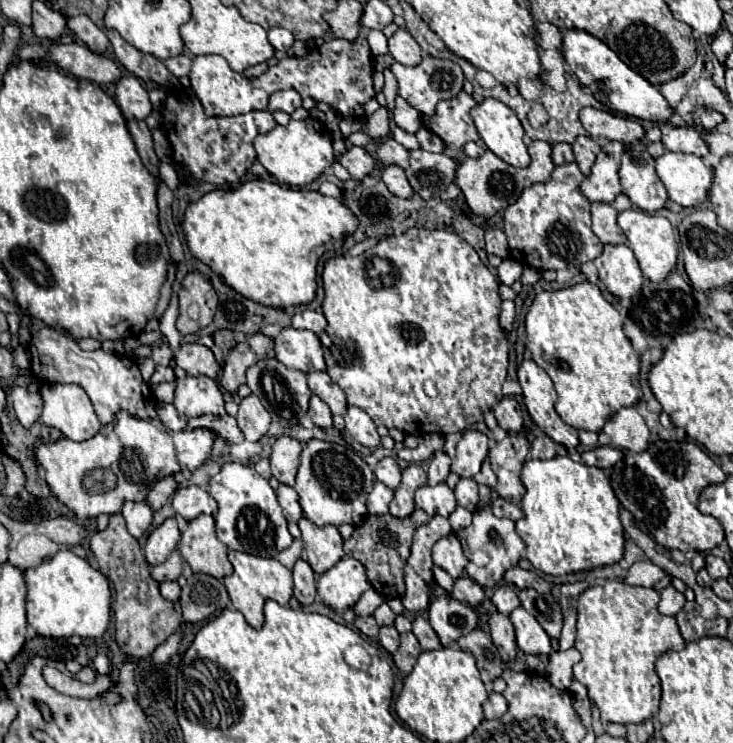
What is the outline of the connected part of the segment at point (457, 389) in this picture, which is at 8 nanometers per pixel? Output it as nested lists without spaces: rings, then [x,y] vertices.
[[[410,229],[402,235],[392,235],[386,239],[380,239],[376,247],[364,251],[358,257],[342,255],[328,259],[322,273],[326,299],[322,303],[324,315],[328,319],[326,331],[320,335],[320,343],[324,347],[324,359],[326,359],[326,371],[332,377],[334,383],[342,387],[346,393],[348,405],[356,405],[364,409],[370,419],[376,425],[394,427],[404,433],[410,433],[414,437],[426,435],[426,433],[438,433],[438,435],[450,435],[458,431],[470,429],[474,423],[484,421],[484,413],[492,411],[494,405],[502,399],[502,383],[506,379],[508,369],[508,335],[500,327],[500,293],[498,293],[498,279],[488,271],[488,267],[480,261],[474,247],[470,247],[460,235],[452,231],[430,231],[430,229]]]

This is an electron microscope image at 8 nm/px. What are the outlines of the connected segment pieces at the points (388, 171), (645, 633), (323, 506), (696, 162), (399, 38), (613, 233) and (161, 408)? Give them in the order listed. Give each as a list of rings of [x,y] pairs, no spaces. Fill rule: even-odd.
[[[398,165],[386,167],[384,173],[382,173],[382,181],[398,197],[410,197],[410,195],[414,195],[414,189],[410,187],[410,183],[408,183],[402,167],[398,167]]]
[[[608,581],[602,587],[586,589],[578,599],[578,623],[576,623],[576,649],[580,651],[582,659],[574,665],[574,677],[586,685],[590,701],[600,711],[600,721],[606,725],[608,721],[614,723],[640,723],[658,713],[662,683],[656,675],[656,659],[670,649],[682,649],[686,643],[678,631],[676,619],[660,615],[658,609],[658,593],[646,587],[632,587],[618,581]]]
[[[312,439],[306,443],[304,451],[302,451],[302,459],[300,459],[300,467],[298,467],[298,473],[296,473],[296,493],[300,495],[300,505],[304,509],[304,515],[316,523],[316,525],[334,525],[334,527],[340,527],[344,523],[348,525],[362,525],[368,511],[366,511],[366,497],[370,493],[370,487],[374,485],[374,473],[372,469],[368,467],[368,463],[356,455],[356,451],[348,445],[340,445],[340,443],[326,443],[326,441],[318,441],[318,439]]]
[[[666,151],[656,159],[656,173],[668,197],[682,207],[698,207],[708,197],[712,171],[696,155]]]
[[[398,29],[392,37],[388,37],[388,47],[390,47],[390,55],[402,65],[418,65],[422,61],[420,45],[404,29]]]
[[[594,203],[592,205],[592,231],[602,243],[622,245],[626,243],[626,235],[616,223],[618,211],[608,203]]]
[[[158,403],[158,417],[160,417],[160,421],[162,421],[166,427],[170,427],[172,431],[182,431],[182,429],[186,429],[188,417],[182,415],[182,413],[178,413],[176,407],[170,405],[170,403]]]

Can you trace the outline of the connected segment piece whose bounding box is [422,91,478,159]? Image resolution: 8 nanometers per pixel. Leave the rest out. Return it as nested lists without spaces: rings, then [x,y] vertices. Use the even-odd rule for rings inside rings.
[[[460,91],[452,99],[442,99],[436,105],[434,115],[422,115],[424,127],[444,141],[444,153],[452,159],[458,159],[462,155],[464,143],[478,141],[478,131],[470,117],[470,109],[476,105],[478,103],[472,95]]]

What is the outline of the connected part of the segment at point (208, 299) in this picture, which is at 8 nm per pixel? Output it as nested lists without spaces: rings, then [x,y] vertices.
[[[190,271],[184,277],[182,287],[178,291],[178,299],[180,315],[176,321],[176,329],[182,335],[198,333],[212,323],[218,307],[218,297],[214,287],[202,273]]]

